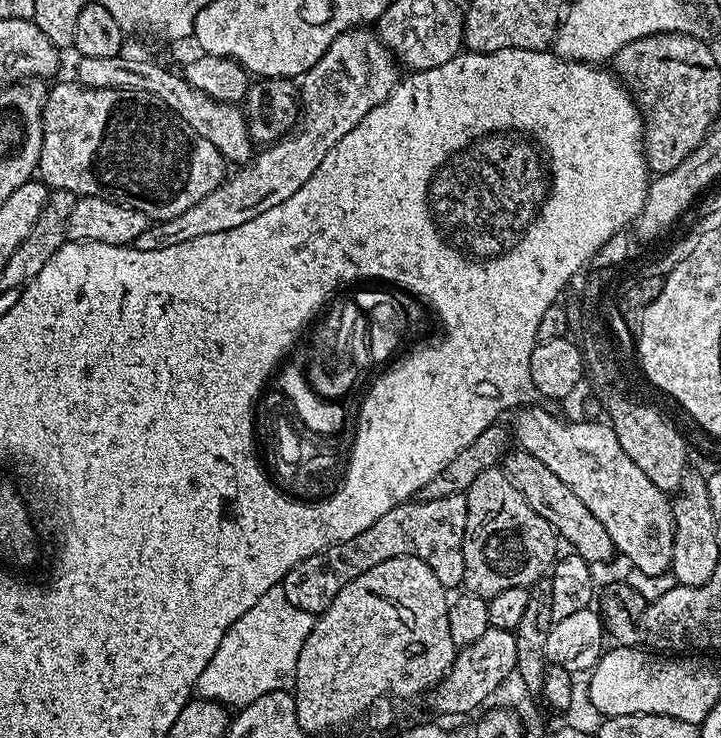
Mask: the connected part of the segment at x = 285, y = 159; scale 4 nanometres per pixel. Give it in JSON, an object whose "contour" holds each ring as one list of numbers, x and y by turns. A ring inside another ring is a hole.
{"contour":[[367,27,352,28,338,38,334,38,326,54,322,54,322,58,313,68,305,72,299,81,302,111,299,113,298,123,294,130,275,143,261,147,247,164,237,167,233,176,231,173,215,190,206,194,202,202,194,202,190,210,185,210,169,220,149,223,148,228,142,230,142,234,138,234,135,248,166,250,166,246,178,246,178,242,190,242,194,238,202,238,202,234,222,234,226,230,234,230,234,226,242,226,242,222,250,222,258,218,258,214,266,214,266,210,274,206,282,206,282,202,286,202,290,194,298,194,298,190,306,186,310,174,314,174,314,170,322,166,322,158,326,158,326,154,334,150,336,143,346,138,346,134,350,134,350,130,354,130,354,126,358,126,358,122,362,122,362,118,366,118,366,114,370,114,374,106,386,100,388,95,396,89,398,83,396,66,398,67,396,56,388,51,387,46,381,44,377,33]]}

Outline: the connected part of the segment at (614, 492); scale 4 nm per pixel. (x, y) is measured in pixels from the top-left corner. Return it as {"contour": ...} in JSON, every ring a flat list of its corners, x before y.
{"contour":[[521,407,515,413,516,421,510,424,515,443,517,440,523,451,534,454,538,462,543,462,574,490,586,510,606,526,613,549,619,555,621,552,636,572,647,576,667,573,672,566,676,537,672,500,626,455,612,425,567,424,544,408,527,407]]}

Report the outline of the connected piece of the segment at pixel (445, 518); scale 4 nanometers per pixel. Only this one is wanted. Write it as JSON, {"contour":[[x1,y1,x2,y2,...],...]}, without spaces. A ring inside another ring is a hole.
{"contour":[[465,493,450,494,449,497,437,498,434,501,422,501,413,498,403,504,394,506,374,522,374,526,366,526,362,534,350,538,341,544,331,544,325,552,314,554,298,566,294,566,284,575,282,585,286,598,291,606,319,614,330,606,330,602,358,574,366,574,370,566,378,566,378,562,386,562,386,558,402,558,413,556,422,558,426,566,438,574,438,582,446,590,460,588,464,583,466,562,464,561,464,535,466,534,466,514,468,513,468,497]]}

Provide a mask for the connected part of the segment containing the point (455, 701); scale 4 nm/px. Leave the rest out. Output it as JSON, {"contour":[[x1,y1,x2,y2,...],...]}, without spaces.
{"contour":[[488,627,480,638,468,647,457,651,450,670,432,689,432,708,444,716,464,716,484,704,500,687,506,678,515,673,516,642,511,629]]}

